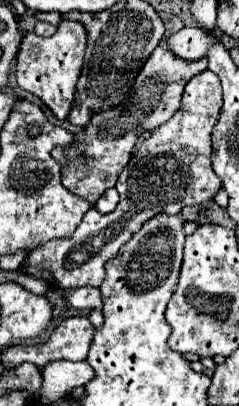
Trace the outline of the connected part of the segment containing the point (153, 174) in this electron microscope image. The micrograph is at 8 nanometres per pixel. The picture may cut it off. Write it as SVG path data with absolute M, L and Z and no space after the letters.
M205 69L203 73L197 73L185 87L179 111L167 123L159 125L151 133L151 137L147 137L143 141L143 145L139 147L135 157L131 157L129 165L121 171L119 181L117 181L117 191L121 195L121 201L119 201L117 209L105 215L105 213L99 213L95 207L91 207L85 213L77 231L69 239L53 239L53 241L39 245L25 257L25 261L21 263L21 267L17 271L43 279L59 289L77 289L77 287L85 287L85 285L99 287L105 279L105 271L103 271L105 263L109 259L113 259L117 255L117 251L121 249L121 245L127 243L133 237L133 233L137 233L141 229L143 221L151 219L153 215L157 215L161 211L179 213L185 205L197 205L197 203L205 203L205 201L213 199L215 193L221 189L221 179L211 169L211 131L217 123L221 105L223 105L223 99L221 99L221 85L219 85L217 75L209 69Z

